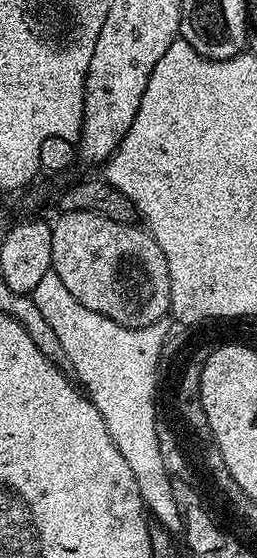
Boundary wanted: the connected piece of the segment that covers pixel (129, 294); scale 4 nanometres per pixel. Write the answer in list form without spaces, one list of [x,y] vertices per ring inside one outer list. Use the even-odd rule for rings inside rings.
[[[69,211],[59,213],[56,218],[51,225],[51,268],[77,303],[126,328],[149,327],[168,316],[169,267],[161,247],[157,247],[146,228],[135,223],[126,225],[93,211]]]

